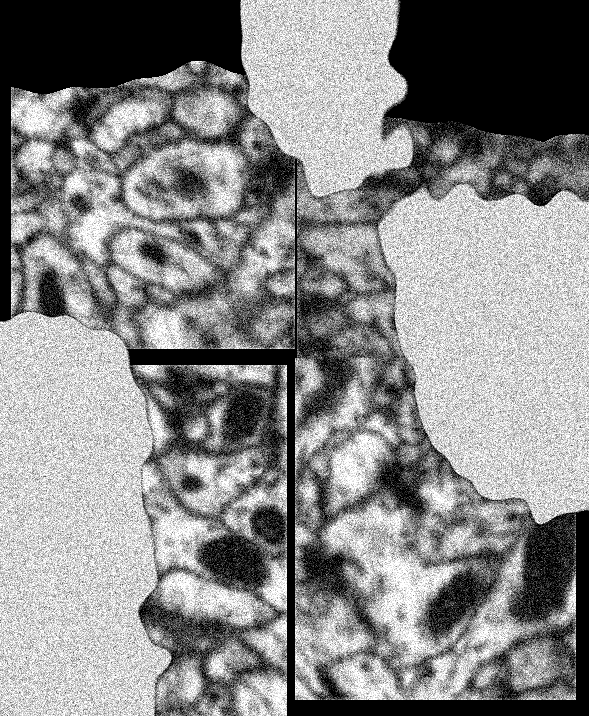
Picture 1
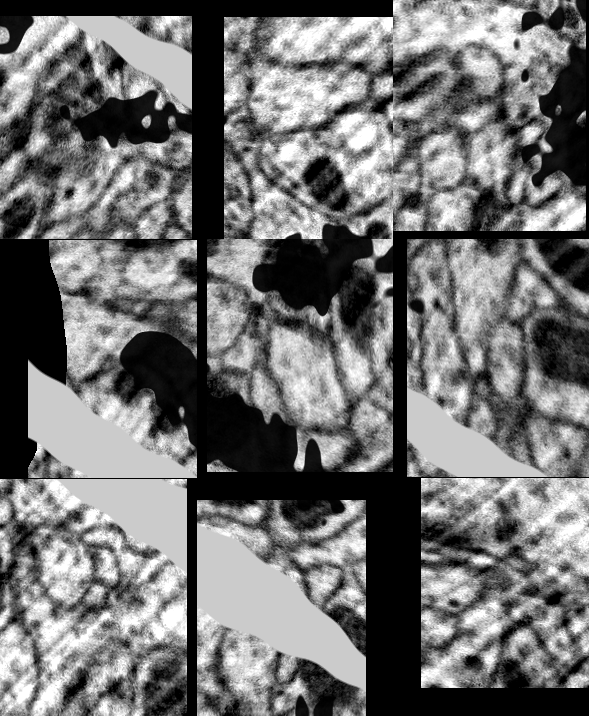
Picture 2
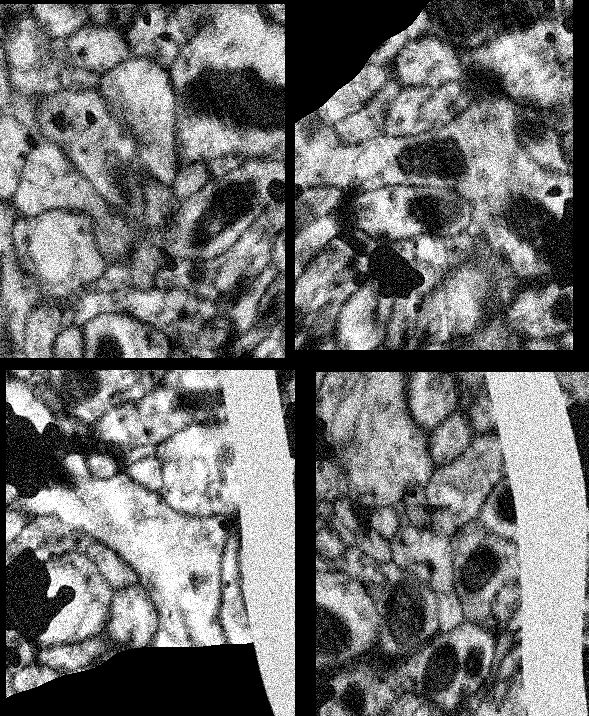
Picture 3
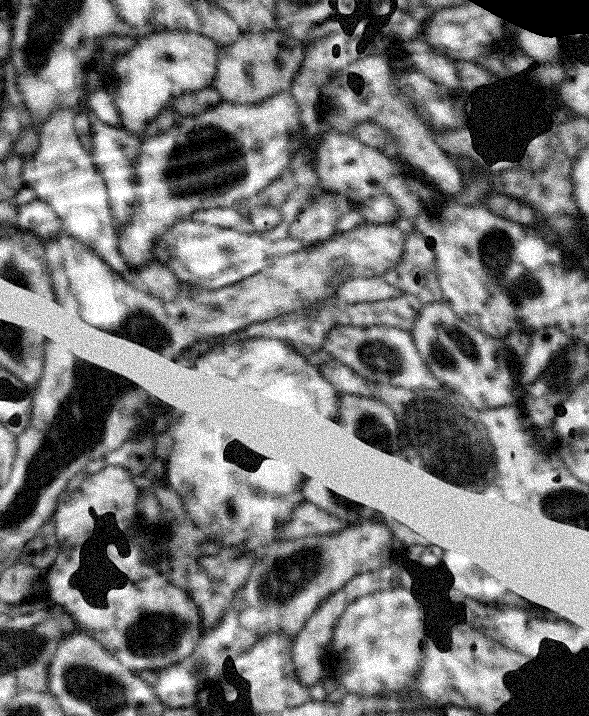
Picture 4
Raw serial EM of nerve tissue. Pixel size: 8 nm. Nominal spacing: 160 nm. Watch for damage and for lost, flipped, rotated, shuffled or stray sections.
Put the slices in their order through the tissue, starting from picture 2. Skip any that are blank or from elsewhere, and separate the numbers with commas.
2, 3, 1, 4

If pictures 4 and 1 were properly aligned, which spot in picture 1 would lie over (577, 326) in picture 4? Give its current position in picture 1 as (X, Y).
(247, 387)

